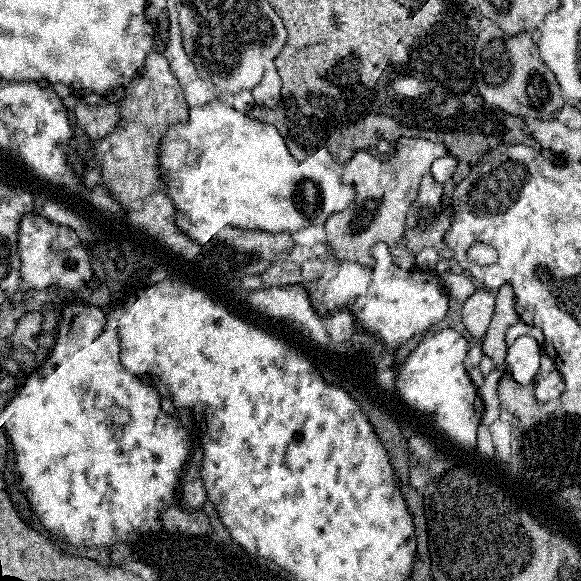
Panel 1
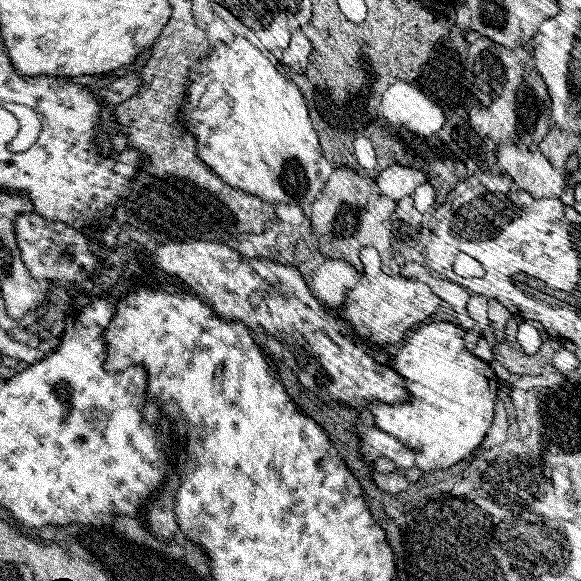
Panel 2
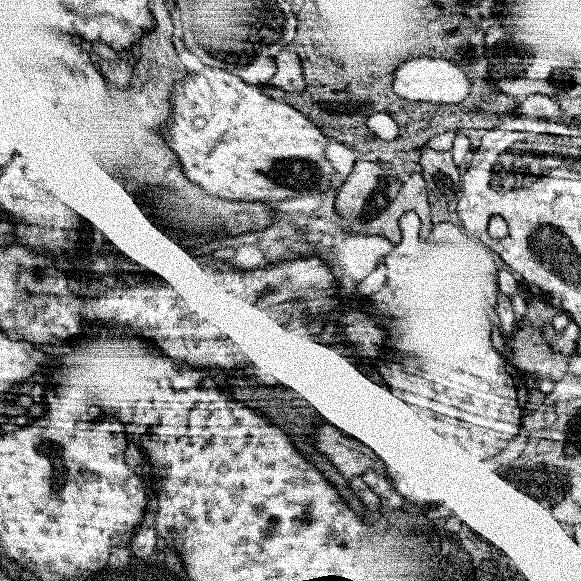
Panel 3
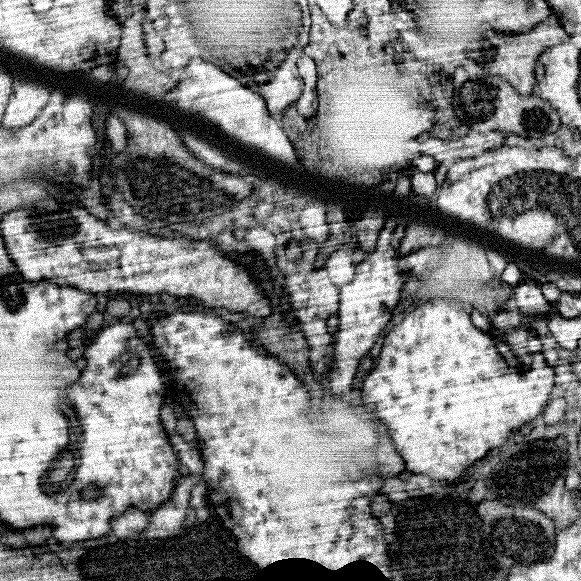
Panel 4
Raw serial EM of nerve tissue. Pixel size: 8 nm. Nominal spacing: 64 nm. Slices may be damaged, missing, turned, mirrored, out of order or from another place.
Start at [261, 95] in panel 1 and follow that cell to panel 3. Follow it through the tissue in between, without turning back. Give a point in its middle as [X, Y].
[289, 77]

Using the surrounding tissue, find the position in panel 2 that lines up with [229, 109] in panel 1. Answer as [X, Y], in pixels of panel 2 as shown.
[256, 57]

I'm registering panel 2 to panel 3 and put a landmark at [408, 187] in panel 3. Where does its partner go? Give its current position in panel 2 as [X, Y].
[369, 224]

